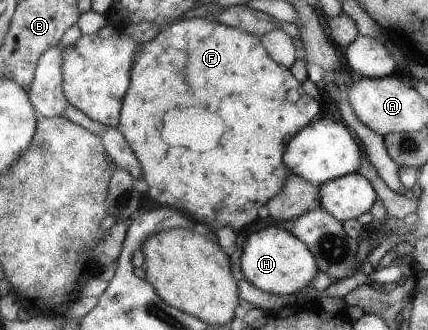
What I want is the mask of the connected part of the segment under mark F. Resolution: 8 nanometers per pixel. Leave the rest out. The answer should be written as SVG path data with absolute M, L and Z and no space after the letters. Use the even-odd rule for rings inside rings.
M186 18L180 20L178 23L174 23L167 28L162 29L158 35L149 42L144 42L139 49L140 53L135 57L135 65L132 66L131 85L128 93L126 94L123 110L121 111L121 120L118 129L126 136L130 147L134 149L134 153L138 155L138 159L142 161L142 167L144 167L144 179L148 181L150 185L150 197L160 203L160 205L168 205L168 207L174 207L174 209L182 209L186 211L190 217L194 217L196 221L202 221L202 223L208 223L212 225L214 229L220 229L220 227L234 227L236 232L240 232L242 227L250 225L252 221L256 221L258 217L258 209L261 205L267 205L268 200L271 200L280 193L285 183L290 177L291 173L287 163L284 161L284 151L286 151L286 143L290 143L292 138L303 130L311 121L316 120L319 117L322 107L316 98L308 95L304 91L303 83L296 79L291 68L284 67L279 63L276 63L275 59L268 53L267 47L264 47L264 42L259 36L244 31L243 29L232 27L216 20L210 20L208 18ZM198 105L206 105L210 111L220 111L224 115L224 121L226 121L226 133L220 141L220 145L208 153L196 153L188 147L170 147L164 143L162 139L162 129L164 129L164 115L174 109L174 107L198 107Z

